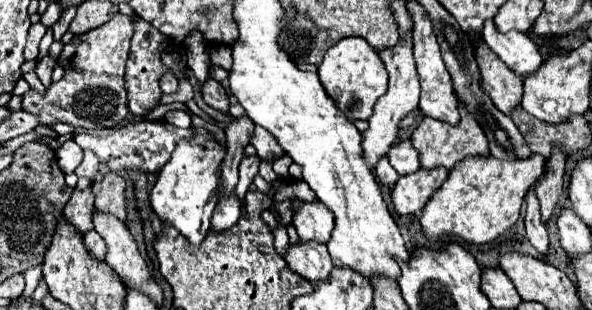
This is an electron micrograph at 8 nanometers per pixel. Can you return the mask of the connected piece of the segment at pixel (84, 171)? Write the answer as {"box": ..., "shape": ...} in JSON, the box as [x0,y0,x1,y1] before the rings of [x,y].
{"box":[74,151,100,179],"shape":[[[84,151],[84,161],[76,167],[76,171],[74,171],[74,173],[76,173],[78,177],[92,179],[92,177],[96,177],[98,169],[100,169],[100,161],[96,159],[96,155],[94,155],[92,151]]]}

